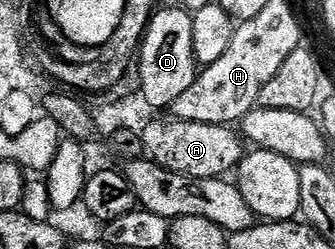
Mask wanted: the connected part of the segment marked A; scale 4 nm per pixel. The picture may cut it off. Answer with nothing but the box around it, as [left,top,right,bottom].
[140,120,247,178]

